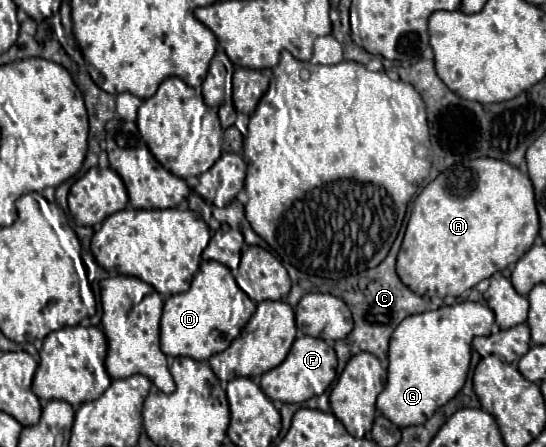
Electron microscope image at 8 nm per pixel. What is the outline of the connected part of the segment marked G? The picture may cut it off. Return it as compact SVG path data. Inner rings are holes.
M458 302L454 306L442 306L438 310L406 318L390 340L390 370L386 388L378 396L378 410L400 428L424 424L426 418L430 418L438 408L442 408L462 390L470 366L472 340L480 334L491 334L494 321L494 312L480 302ZM436 358L440 360L436 362Z

